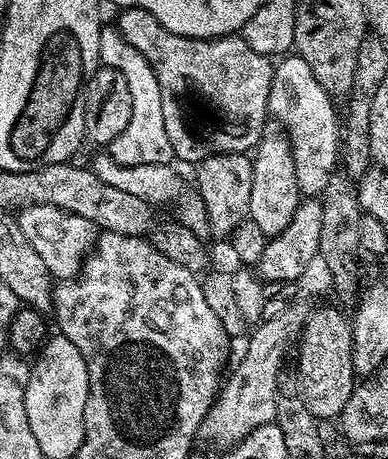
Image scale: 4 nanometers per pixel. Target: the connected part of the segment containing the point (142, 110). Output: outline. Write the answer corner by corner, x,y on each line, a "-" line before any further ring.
101,28
99,44
99,60
104,65
113,67
125,75
129,91
133,98
133,116
129,118
129,127
113,139
109,146
109,154
119,165
137,164
172,164
175,152
173,143
169,143
169,131
165,131
165,115
161,111
161,87
157,87
157,75
153,75
153,67
145,63
145,55
137,51
120,35
118,28

